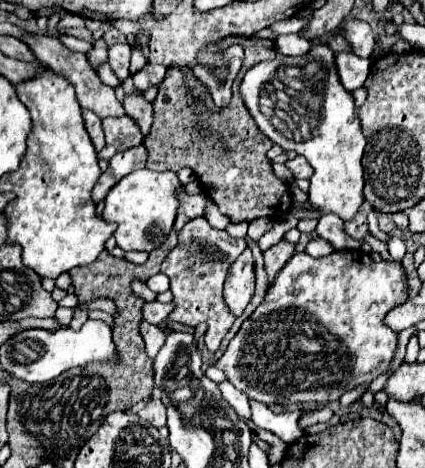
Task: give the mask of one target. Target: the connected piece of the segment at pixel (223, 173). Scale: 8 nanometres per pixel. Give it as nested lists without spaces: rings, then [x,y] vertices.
[[[235,38],[235,42],[245,48],[245,62],[233,84],[231,106],[217,110],[205,86],[189,70],[169,70],[153,102],[155,122],[145,140],[145,148],[149,152],[149,170],[179,172],[181,168],[191,168],[207,196],[231,222],[253,222],[257,218],[269,218],[269,210],[291,210],[293,200],[289,186],[273,174],[271,160],[265,158],[273,142],[257,130],[239,94],[245,72],[261,60],[275,58],[275,42],[261,38]]]

